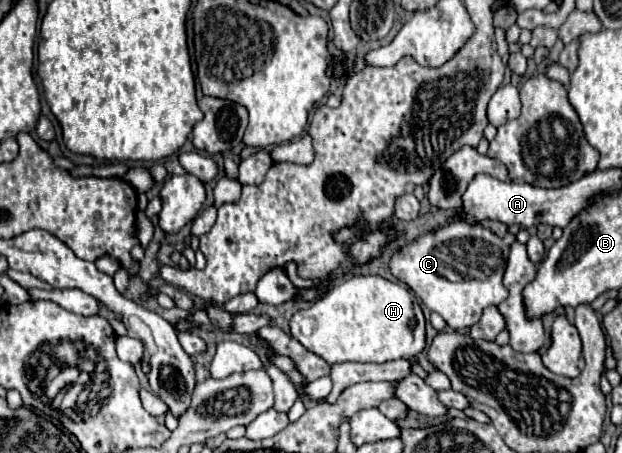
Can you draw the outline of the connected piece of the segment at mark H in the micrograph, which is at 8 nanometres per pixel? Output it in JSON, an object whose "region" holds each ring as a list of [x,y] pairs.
{"region":[[[356,275],[336,285],[310,307],[294,313],[290,333],[328,363],[384,363],[416,357],[426,347],[424,313],[416,297],[406,285],[378,275]]]}

